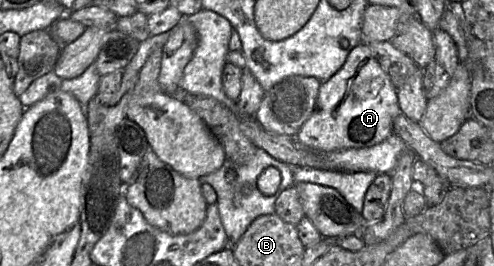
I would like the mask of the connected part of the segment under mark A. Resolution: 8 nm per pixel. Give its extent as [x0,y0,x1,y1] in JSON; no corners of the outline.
[295,41,400,152]

